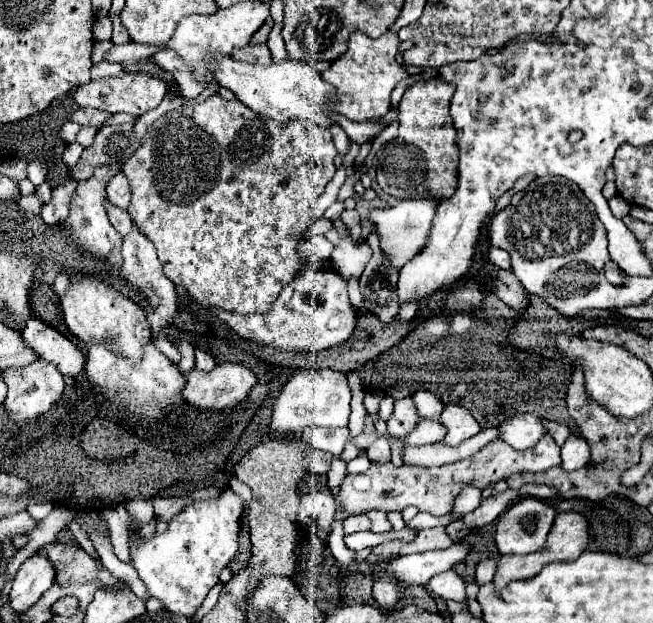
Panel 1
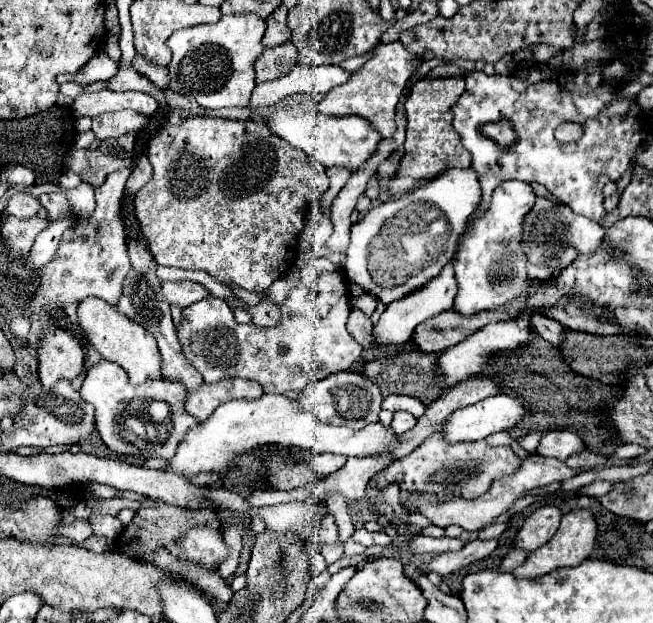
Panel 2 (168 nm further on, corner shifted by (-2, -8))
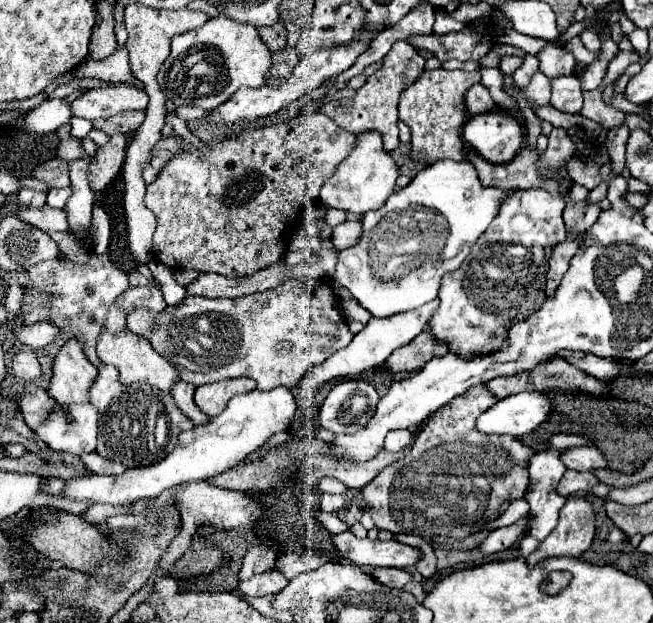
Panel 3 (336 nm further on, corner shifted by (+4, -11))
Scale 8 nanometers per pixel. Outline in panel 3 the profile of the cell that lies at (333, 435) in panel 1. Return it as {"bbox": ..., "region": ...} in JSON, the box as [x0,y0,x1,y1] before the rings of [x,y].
{"bbox":[318,476,348,494],"region":[[[324,476],[324,478],[320,480],[318,488],[320,488],[320,492],[328,492],[328,494],[344,494],[344,492],[348,490],[340,480],[330,478],[330,476]]]}

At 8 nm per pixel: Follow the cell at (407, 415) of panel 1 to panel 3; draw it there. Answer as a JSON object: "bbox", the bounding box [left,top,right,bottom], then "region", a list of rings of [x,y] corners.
{"bbox":[384,430,412,452],"region":[[[390,430],[384,442],[384,448],[388,452],[400,452],[402,448],[406,448],[406,444],[410,444],[412,432],[410,430]]]}

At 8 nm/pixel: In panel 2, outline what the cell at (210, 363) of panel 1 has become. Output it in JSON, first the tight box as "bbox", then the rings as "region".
{"bbox":[178,259,362,393],"region":[[[328,259],[310,261],[300,271],[300,283],[290,291],[290,295],[282,301],[280,307],[282,307],[282,319],[278,325],[270,329],[256,327],[254,323],[240,325],[234,321],[232,309],[226,305],[226,301],[210,295],[182,311],[182,327],[178,329],[182,353],[200,371],[206,383],[216,383],[226,377],[246,377],[256,379],[266,393],[298,393],[308,383],[350,369],[360,359],[362,347],[346,329],[350,317],[350,303],[344,273]]]}

